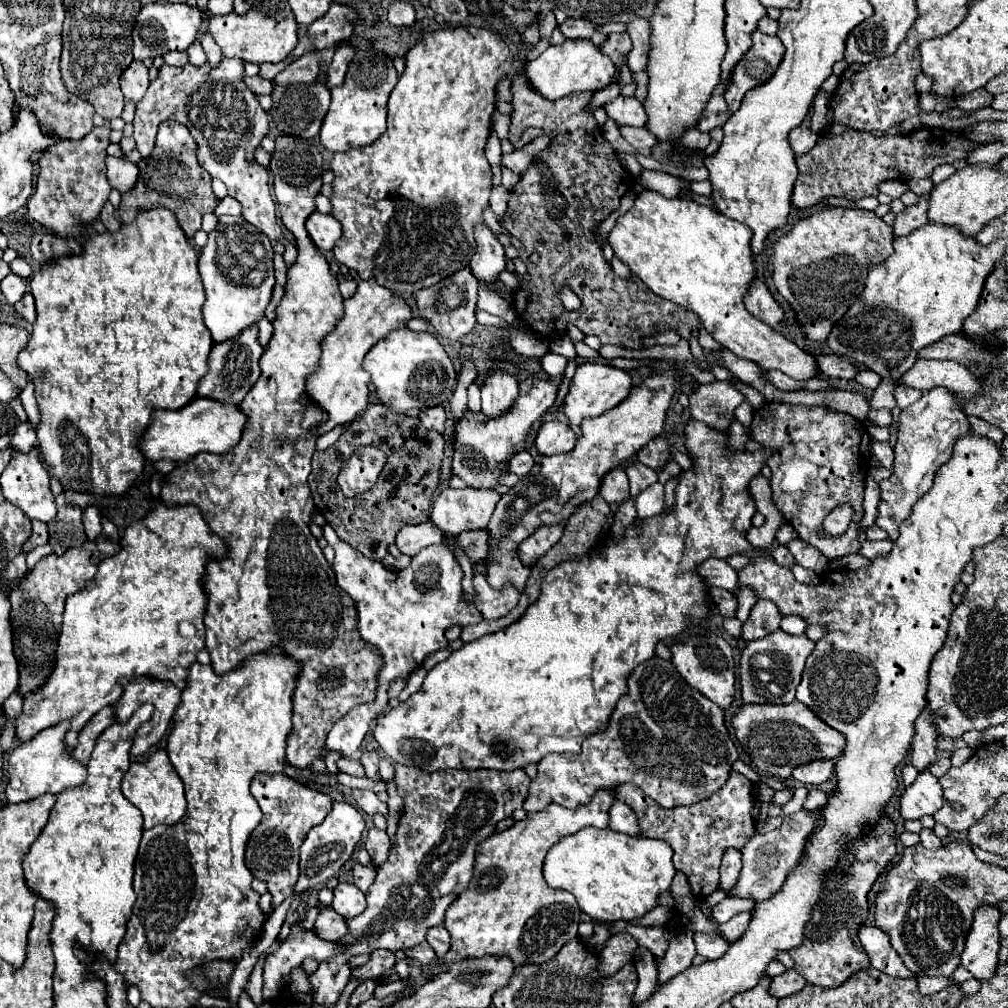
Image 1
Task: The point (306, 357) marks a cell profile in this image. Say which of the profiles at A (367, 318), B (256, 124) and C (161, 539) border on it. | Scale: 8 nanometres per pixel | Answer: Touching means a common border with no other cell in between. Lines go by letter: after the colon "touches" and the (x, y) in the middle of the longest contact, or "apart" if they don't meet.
A: touches (315, 370)
B: touches (278, 215)
C: touches (207, 562)

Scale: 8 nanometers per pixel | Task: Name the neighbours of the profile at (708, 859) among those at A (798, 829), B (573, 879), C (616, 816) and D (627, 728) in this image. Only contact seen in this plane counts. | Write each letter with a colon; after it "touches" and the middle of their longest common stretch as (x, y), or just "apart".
A: touches (748, 840)
B: touches (666, 844)
C: touches (634, 813)
D: touches (675, 806)

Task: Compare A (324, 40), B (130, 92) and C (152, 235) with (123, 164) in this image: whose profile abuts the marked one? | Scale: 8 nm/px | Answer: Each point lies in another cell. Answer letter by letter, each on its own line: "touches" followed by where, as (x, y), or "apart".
A: apart
B: apart
C: apart

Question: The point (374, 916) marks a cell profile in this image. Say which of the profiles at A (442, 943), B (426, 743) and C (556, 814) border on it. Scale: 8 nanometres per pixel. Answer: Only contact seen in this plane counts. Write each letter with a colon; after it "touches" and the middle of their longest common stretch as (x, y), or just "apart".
A: touches (429, 928)
B: touches (457, 769)
C: touches (470, 877)

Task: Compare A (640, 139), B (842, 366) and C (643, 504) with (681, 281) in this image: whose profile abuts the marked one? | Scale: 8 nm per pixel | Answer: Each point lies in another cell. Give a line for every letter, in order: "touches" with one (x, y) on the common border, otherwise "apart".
A: apart
B: touches (817, 366)
C: apart

